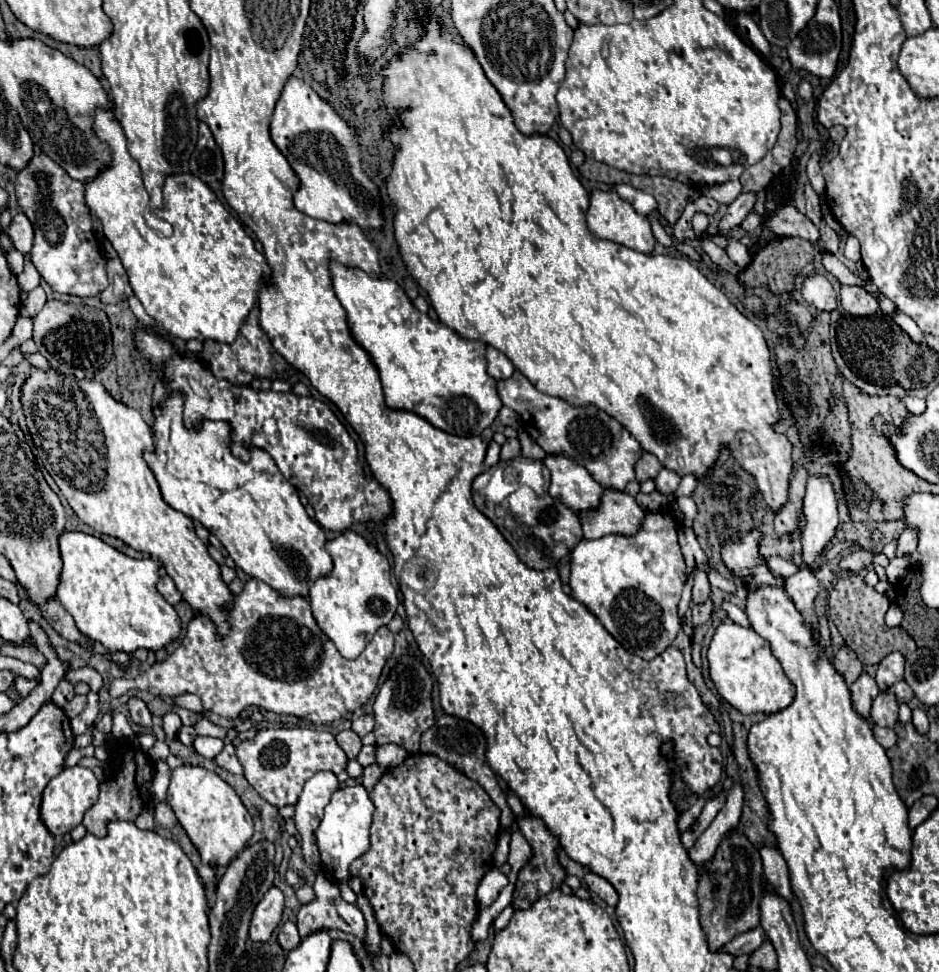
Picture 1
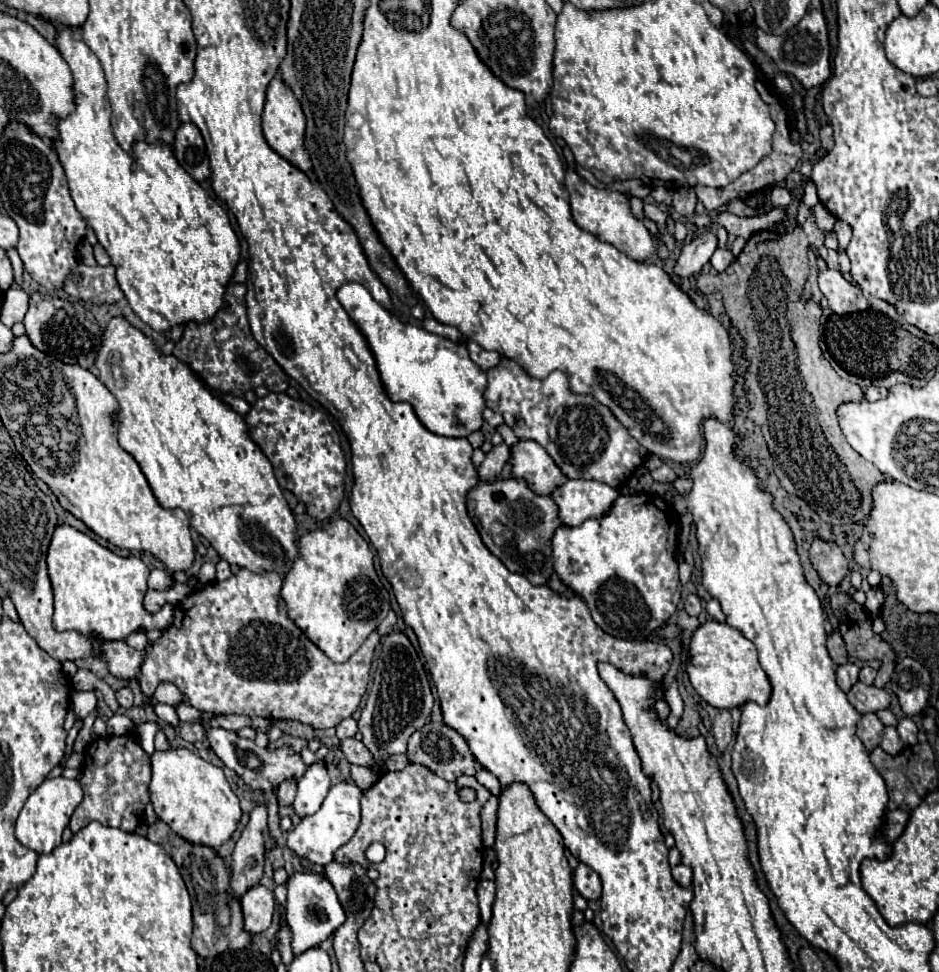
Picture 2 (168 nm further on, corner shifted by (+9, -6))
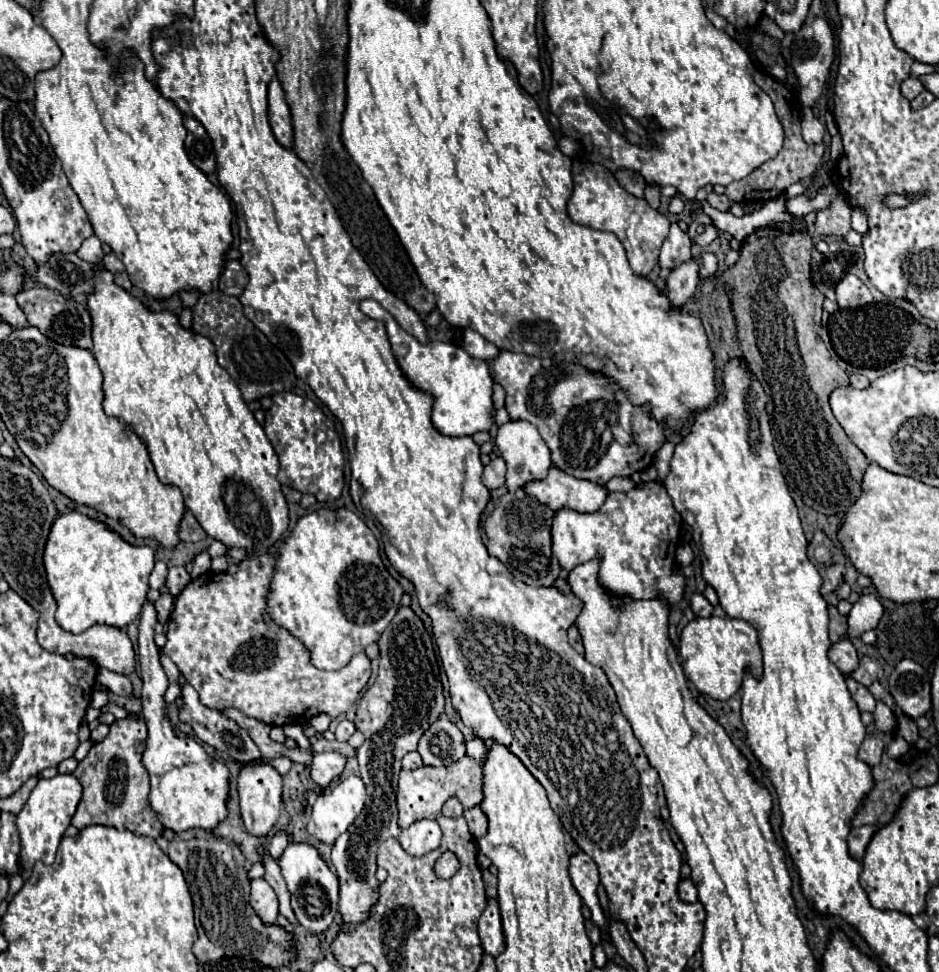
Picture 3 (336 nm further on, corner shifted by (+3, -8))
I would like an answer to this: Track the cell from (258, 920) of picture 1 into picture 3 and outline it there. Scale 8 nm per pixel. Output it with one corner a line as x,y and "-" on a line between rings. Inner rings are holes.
252,879
252,893
250,893
250,905
258,913
258,917
264,923
276,923
278,915
278,897
274,889
264,879

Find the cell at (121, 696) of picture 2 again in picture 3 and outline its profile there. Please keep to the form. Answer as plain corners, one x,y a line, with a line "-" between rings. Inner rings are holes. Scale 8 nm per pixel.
98,669
98,675
96,675
96,681
102,683
108,691
116,693
116,695
132,695
132,683
126,675
122,673
114,673
110,669

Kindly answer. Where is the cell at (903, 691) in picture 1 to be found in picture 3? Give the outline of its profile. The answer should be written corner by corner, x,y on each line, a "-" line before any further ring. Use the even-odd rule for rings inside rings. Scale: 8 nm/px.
848,677
846,683
848,683
848,691
850,691
852,699
856,701
858,709
860,709
860,711
874,711
876,699
870,695
870,691
868,691
864,685
860,685
858,681
854,681
852,677

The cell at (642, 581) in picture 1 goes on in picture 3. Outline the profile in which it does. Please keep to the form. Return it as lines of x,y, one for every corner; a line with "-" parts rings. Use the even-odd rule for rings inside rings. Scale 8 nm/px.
662,481
644,483
628,493
608,493
602,507
594,513
580,513
574,509
558,509
552,517
552,553
560,565
570,571
588,559
600,559
600,583
616,595
632,595
634,599
648,599
662,595
668,603
678,603
684,593
684,577
678,575
674,553
674,539
680,537
680,515
676,513
670,495

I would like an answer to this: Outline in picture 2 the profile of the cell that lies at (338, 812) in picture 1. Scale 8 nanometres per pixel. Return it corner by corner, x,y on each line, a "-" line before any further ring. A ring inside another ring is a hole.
338,783
332,785
320,811
304,817
290,833
288,833
288,847
300,855
310,859
312,863
318,863
322,867
326,867
328,863
332,863
334,851
338,847
342,847
344,843
348,843
352,839
352,835
356,833
358,825
360,825
360,795
362,791
354,785
354,783

